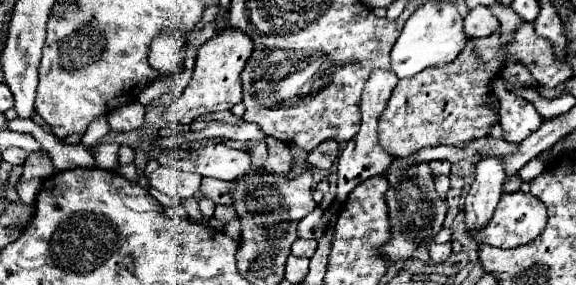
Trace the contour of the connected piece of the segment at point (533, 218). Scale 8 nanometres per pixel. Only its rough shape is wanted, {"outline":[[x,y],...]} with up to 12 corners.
{"outline":[[503,194],[477,244],[515,248],[547,226],[531,194]]}

